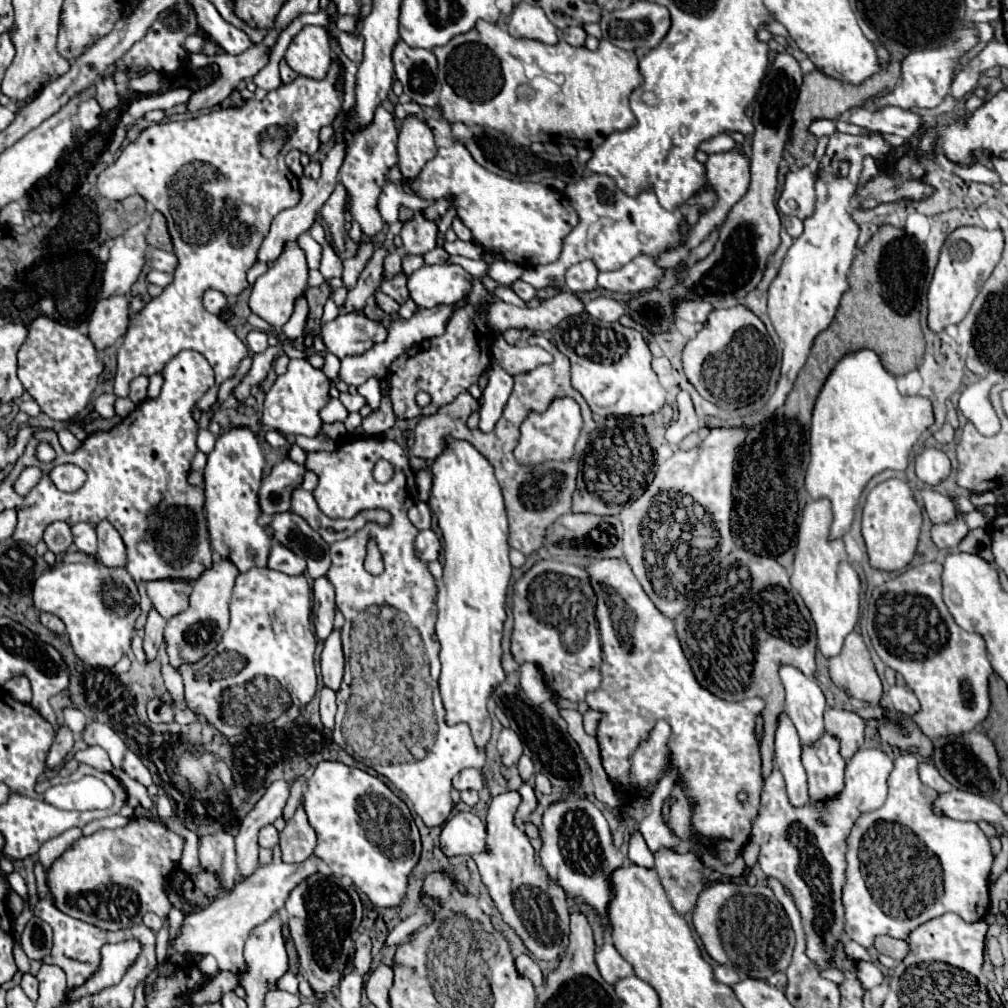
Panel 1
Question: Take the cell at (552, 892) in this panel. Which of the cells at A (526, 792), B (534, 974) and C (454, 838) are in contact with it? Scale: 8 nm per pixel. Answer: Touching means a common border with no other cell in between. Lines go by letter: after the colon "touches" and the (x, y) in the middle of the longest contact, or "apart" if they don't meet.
A: touches (517, 810)
B: touches (534, 959)
C: touches (485, 840)

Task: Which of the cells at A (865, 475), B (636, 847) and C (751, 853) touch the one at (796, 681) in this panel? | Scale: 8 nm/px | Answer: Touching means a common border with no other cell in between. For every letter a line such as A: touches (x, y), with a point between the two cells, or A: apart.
A: apart
B: apart
C: apart

